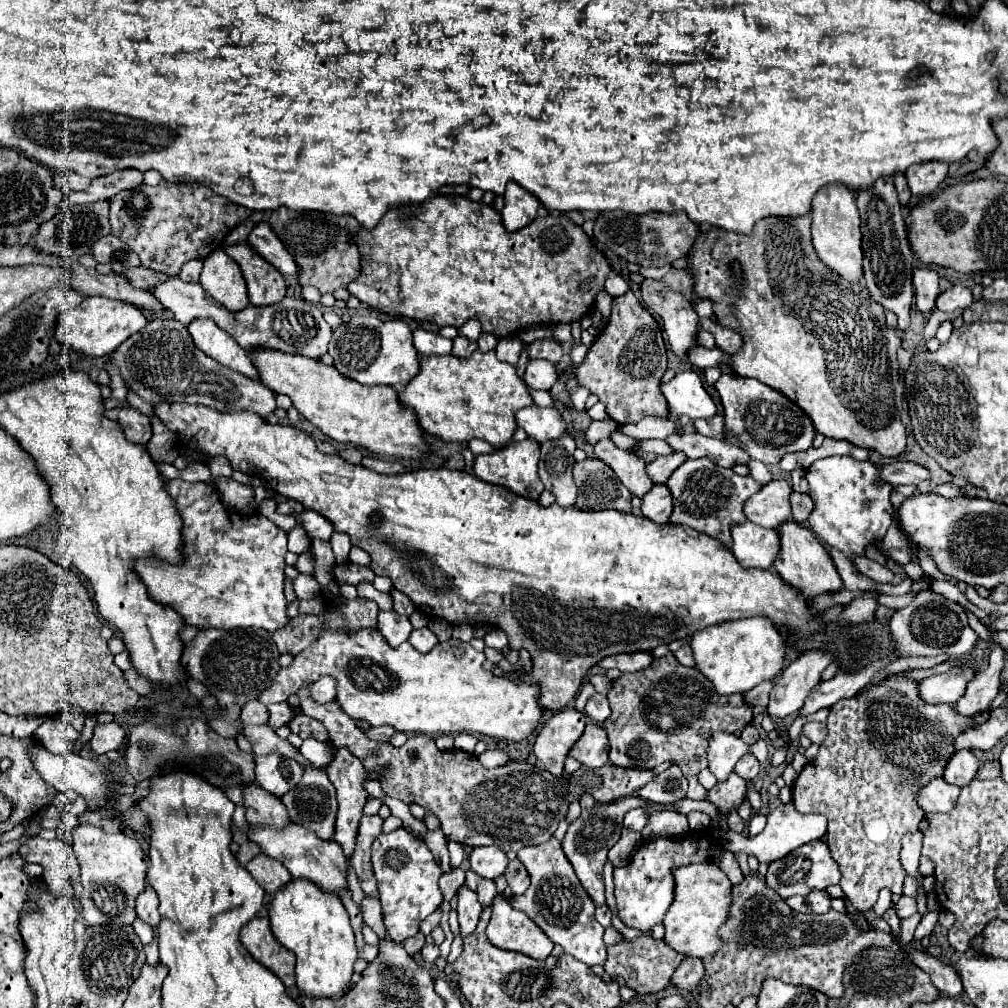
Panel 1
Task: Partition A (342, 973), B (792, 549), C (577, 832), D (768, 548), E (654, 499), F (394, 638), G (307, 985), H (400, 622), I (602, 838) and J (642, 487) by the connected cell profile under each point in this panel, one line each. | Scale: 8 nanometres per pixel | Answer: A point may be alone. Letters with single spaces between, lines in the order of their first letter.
A G
B
C I
D
E
F H
J

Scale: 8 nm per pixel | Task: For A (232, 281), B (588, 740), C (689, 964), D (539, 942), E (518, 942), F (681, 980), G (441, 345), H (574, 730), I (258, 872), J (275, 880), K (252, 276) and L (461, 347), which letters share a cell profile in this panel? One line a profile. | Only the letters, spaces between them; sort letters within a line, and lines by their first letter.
A
B
C F
D E
G
H
I J
K
L

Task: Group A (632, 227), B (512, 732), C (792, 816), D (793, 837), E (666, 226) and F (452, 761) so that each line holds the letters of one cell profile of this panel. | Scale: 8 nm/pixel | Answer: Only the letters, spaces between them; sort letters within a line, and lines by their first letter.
A E
B
C D
F

